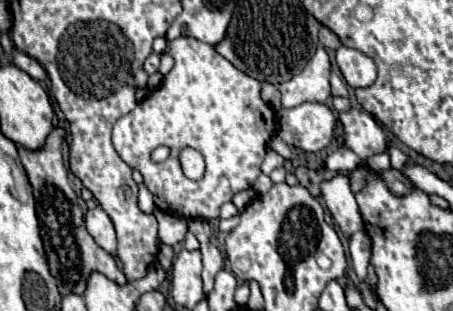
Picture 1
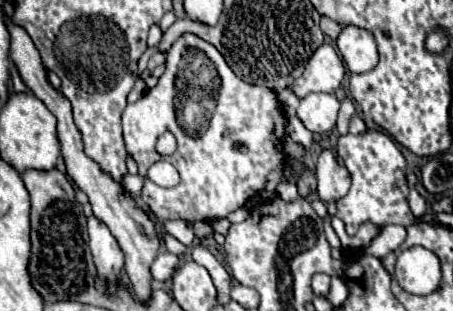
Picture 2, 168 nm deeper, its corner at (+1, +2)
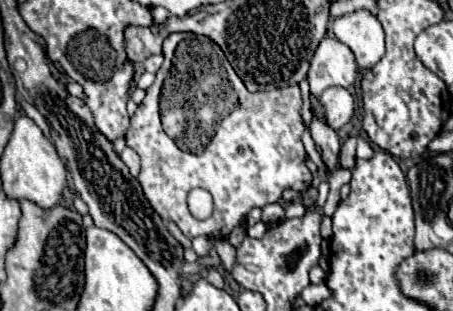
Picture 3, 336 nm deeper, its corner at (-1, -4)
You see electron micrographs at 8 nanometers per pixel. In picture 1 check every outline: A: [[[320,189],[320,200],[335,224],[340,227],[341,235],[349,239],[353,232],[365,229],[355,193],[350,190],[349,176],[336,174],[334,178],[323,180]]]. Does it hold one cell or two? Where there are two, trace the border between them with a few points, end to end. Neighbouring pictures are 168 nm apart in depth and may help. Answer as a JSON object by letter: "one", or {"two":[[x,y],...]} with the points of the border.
{"A":"one"}

